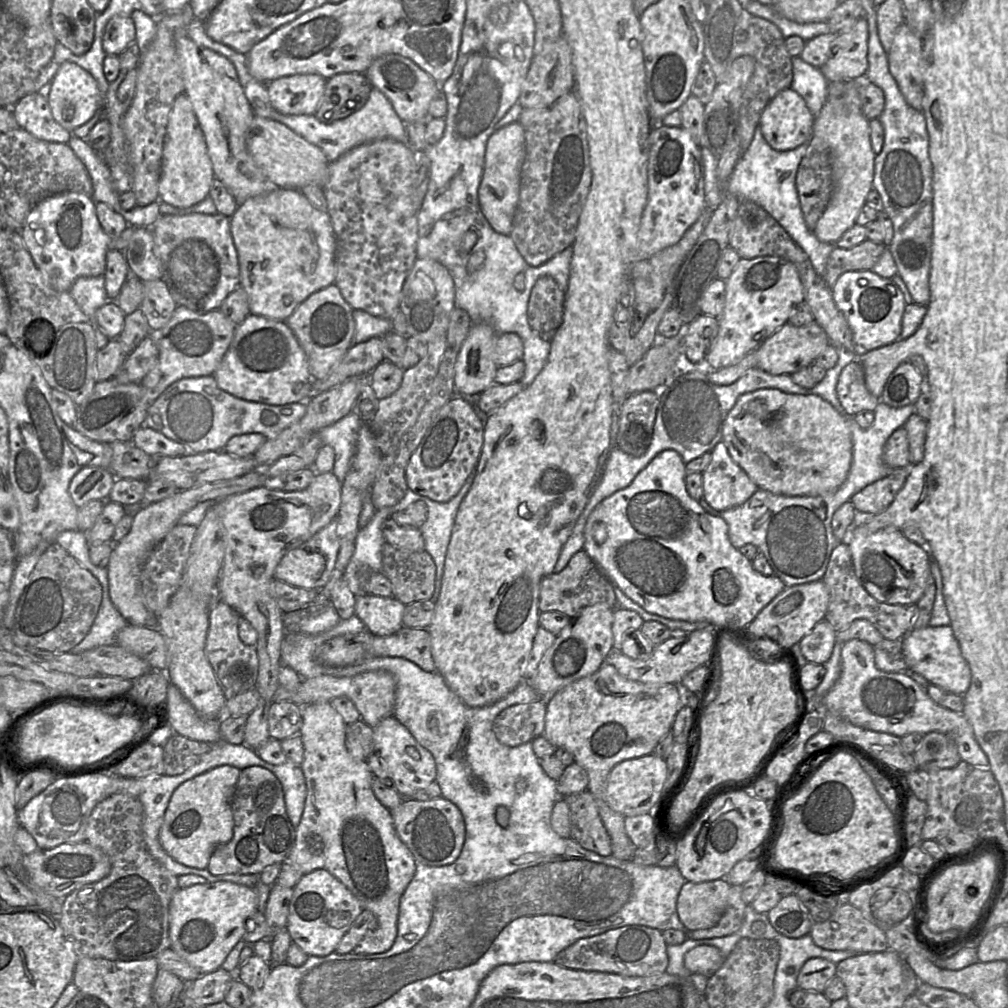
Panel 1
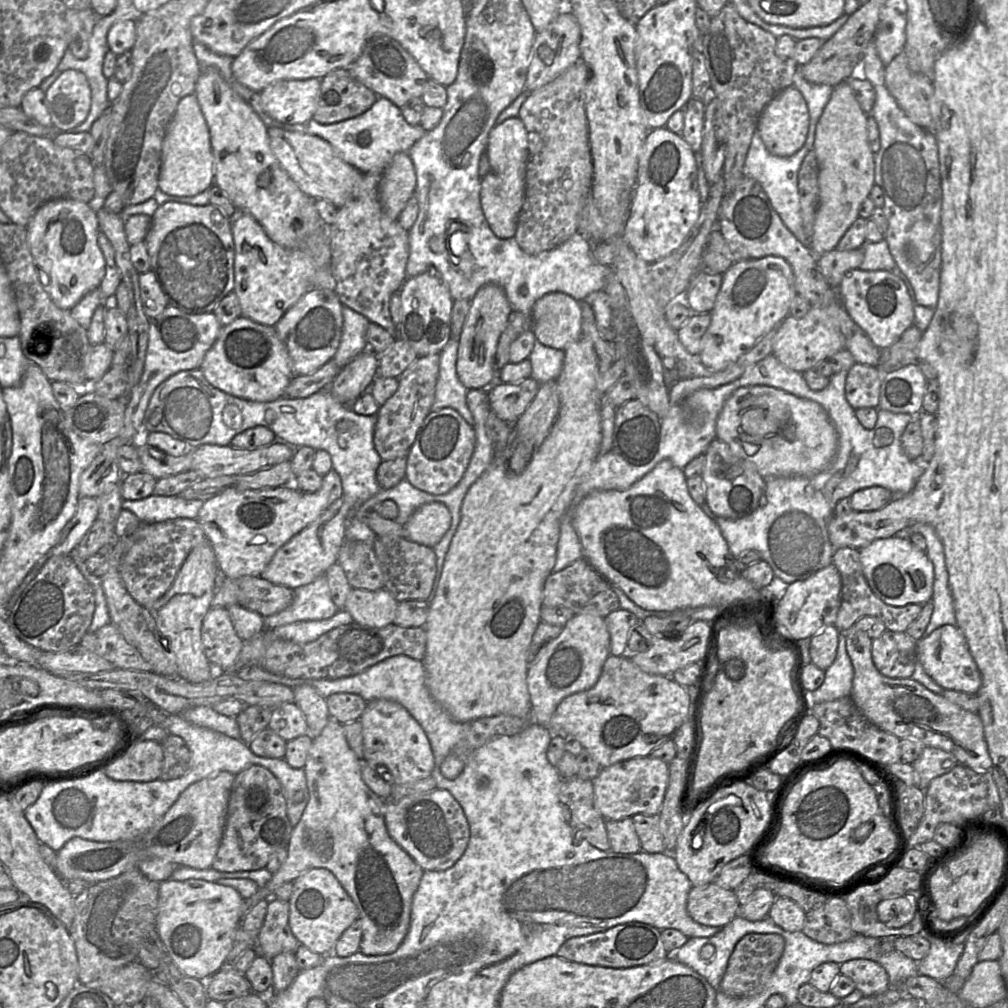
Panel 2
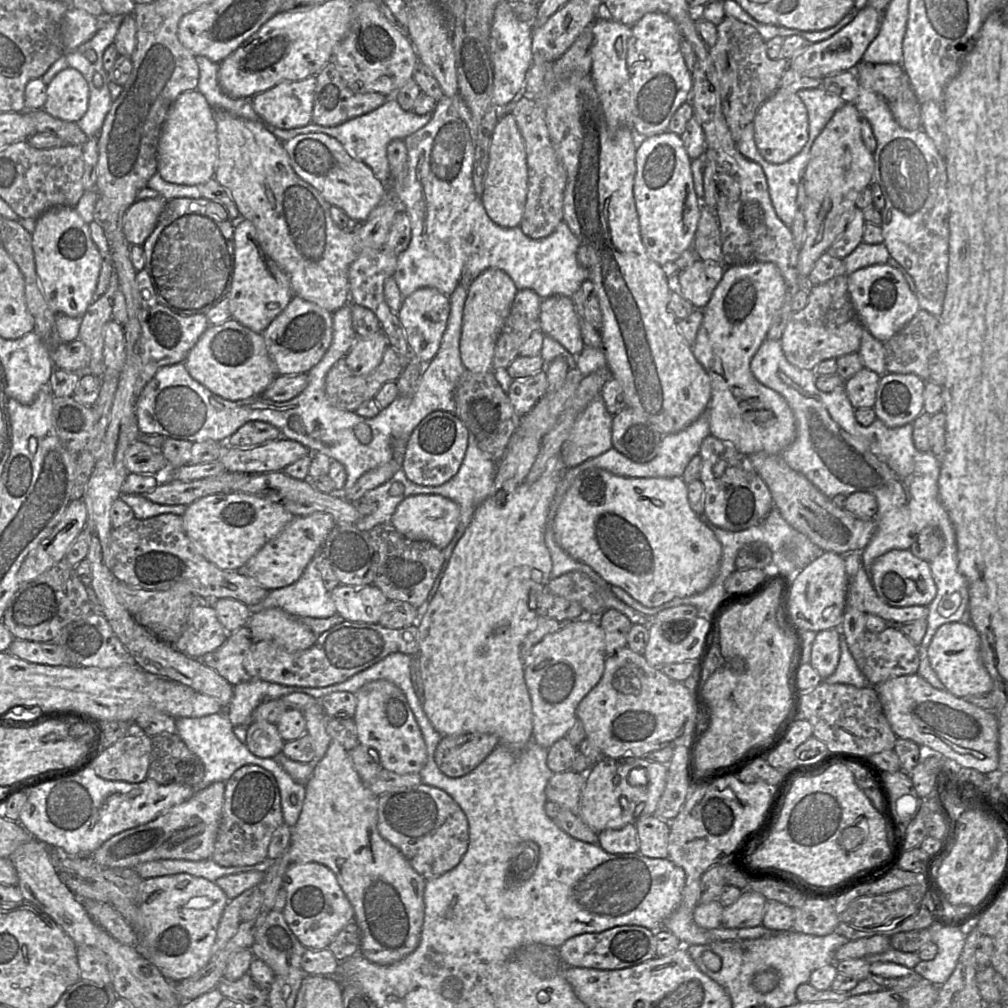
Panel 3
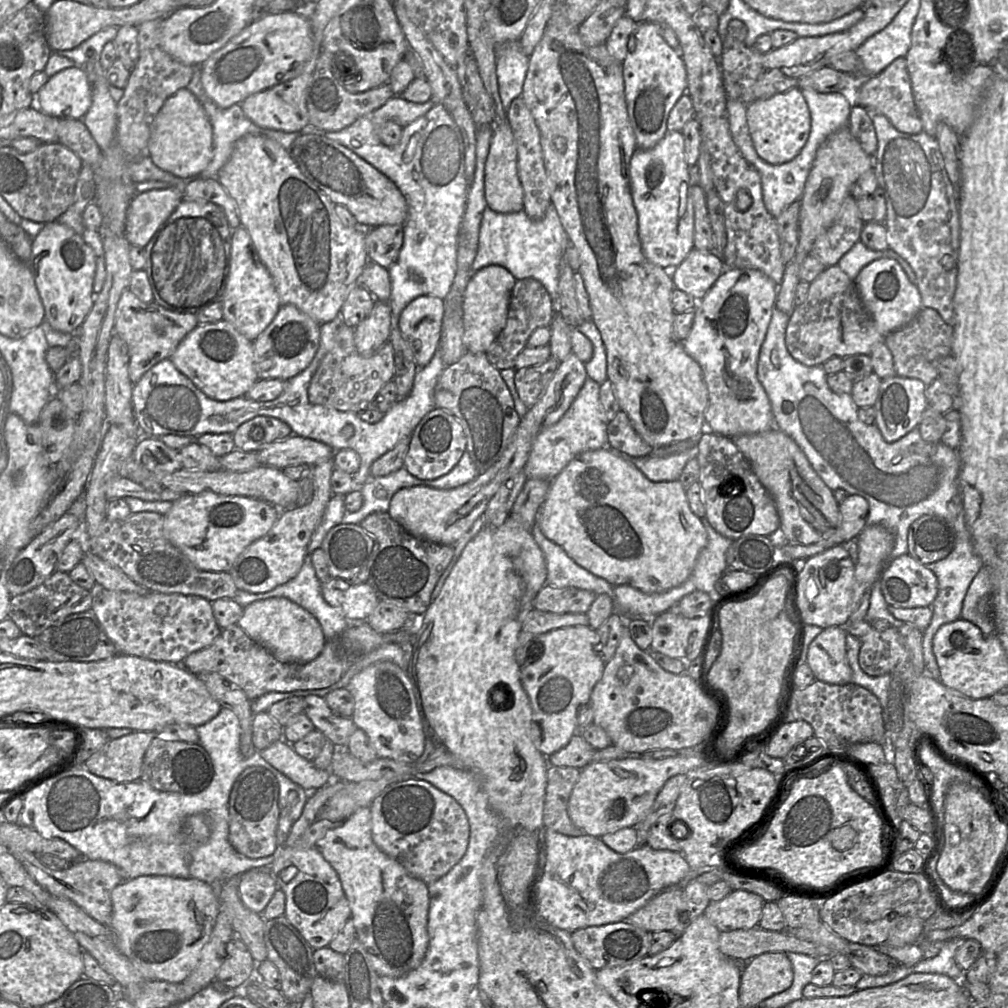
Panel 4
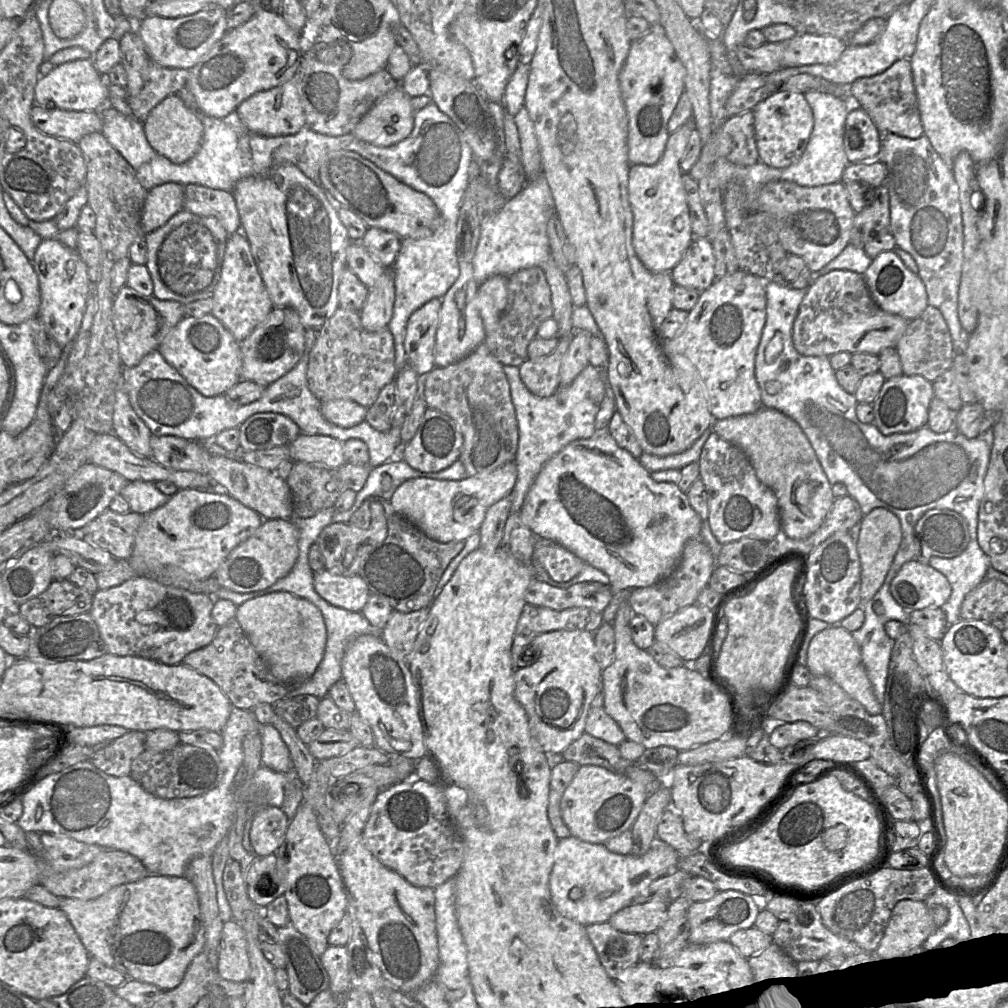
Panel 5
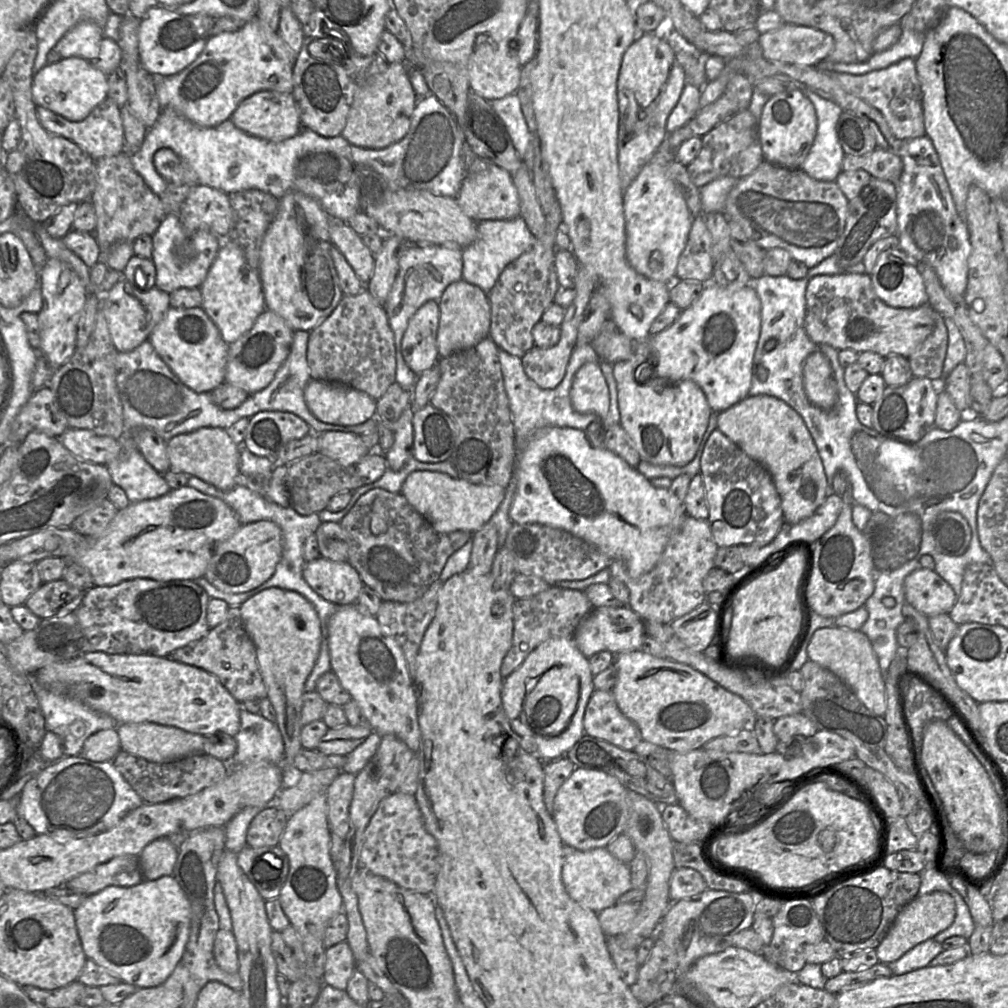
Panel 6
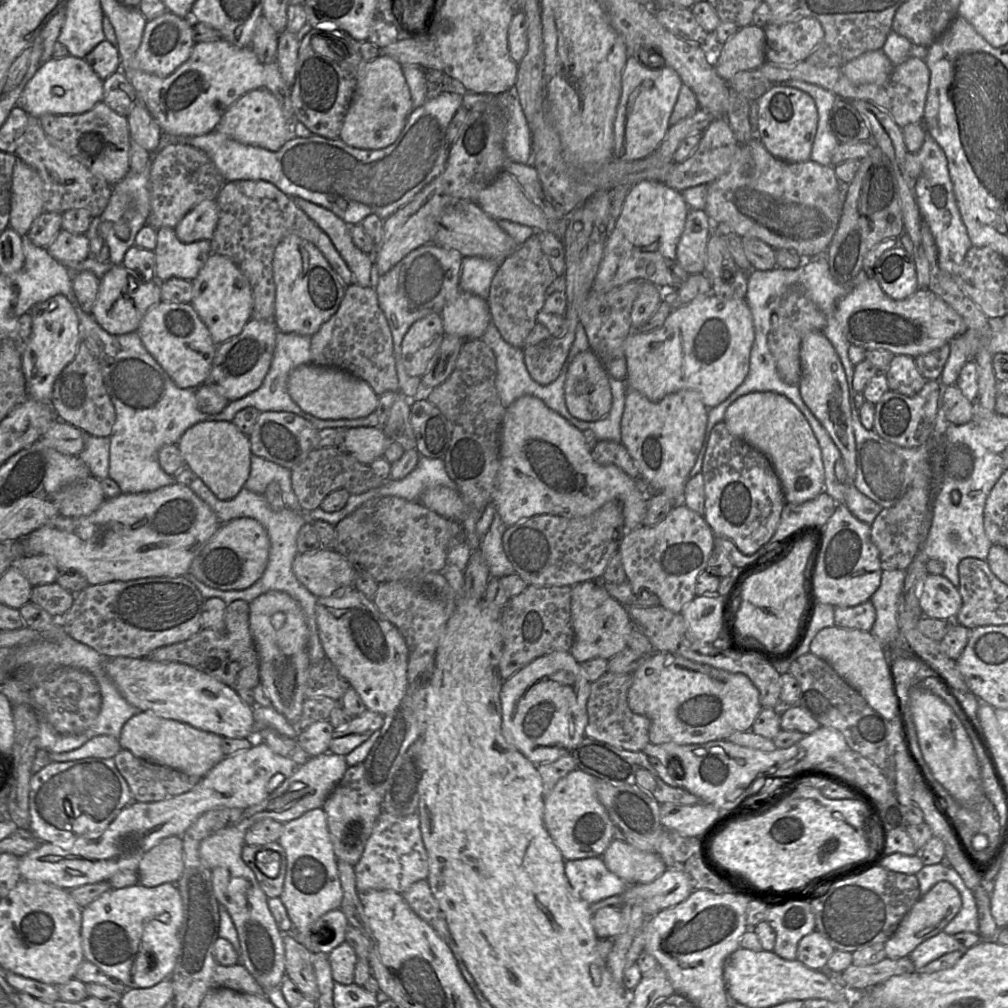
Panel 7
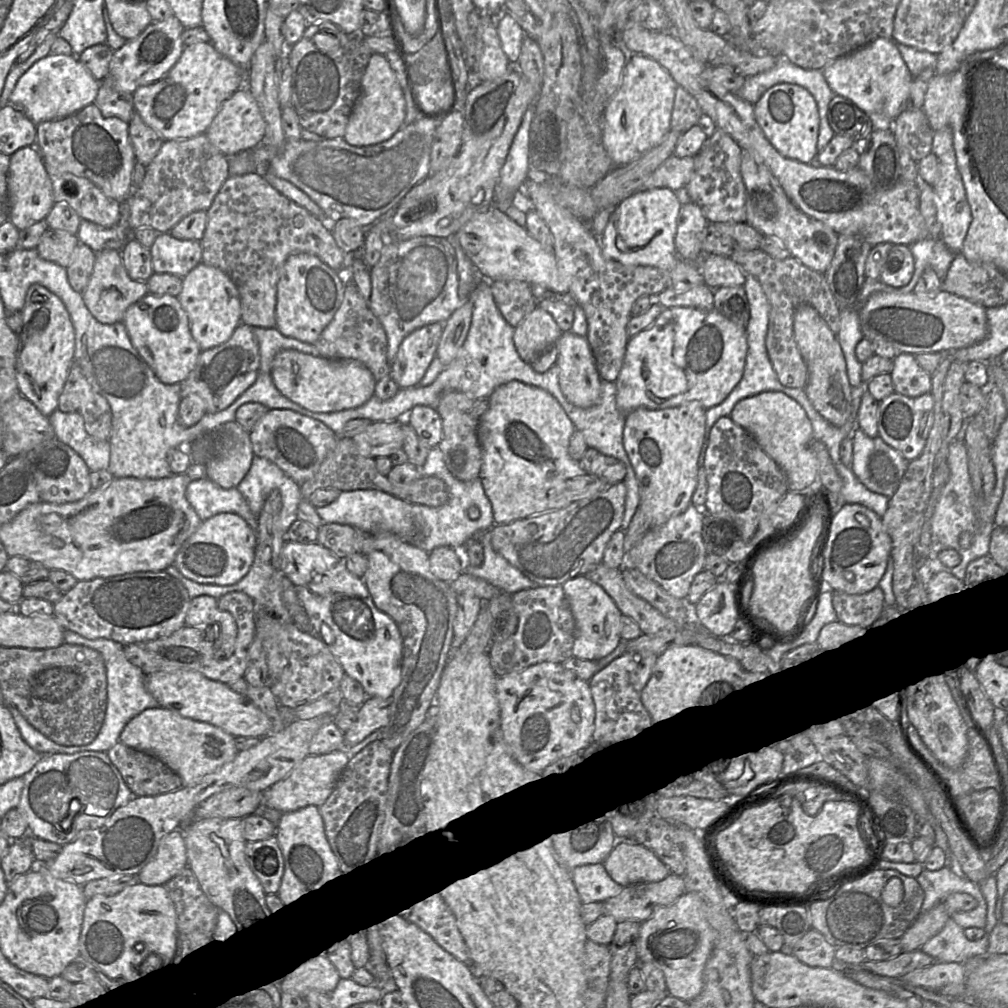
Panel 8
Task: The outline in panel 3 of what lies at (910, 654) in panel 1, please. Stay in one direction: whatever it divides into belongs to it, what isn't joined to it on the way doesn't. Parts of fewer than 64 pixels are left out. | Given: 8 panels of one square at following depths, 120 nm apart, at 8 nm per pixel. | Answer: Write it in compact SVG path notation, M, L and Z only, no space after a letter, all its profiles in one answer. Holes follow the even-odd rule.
M969 621L942 624L928 647L928 657L945 689L957 697L983 695L994 688L993 679L981 657L979 633Z

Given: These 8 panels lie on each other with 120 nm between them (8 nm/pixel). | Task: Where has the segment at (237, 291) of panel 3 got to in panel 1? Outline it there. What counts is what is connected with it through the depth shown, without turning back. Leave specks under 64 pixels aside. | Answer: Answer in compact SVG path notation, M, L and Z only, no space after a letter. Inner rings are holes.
M277 187L273 191L246 199L239 203L238 208L230 218L230 230L234 245L238 254L240 269L240 287L244 289L249 299L250 313L270 318L278 321L286 321L294 310L305 301L311 294L326 288L335 282L335 249L336 239L331 222L327 212L316 209L309 200L298 189Z

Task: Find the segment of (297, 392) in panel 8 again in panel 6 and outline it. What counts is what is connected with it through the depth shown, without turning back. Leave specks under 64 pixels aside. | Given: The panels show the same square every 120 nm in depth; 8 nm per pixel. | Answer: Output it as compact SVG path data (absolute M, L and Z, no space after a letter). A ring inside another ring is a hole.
M310 379L304 390L304 399L309 411L328 424L361 424L376 411L376 400L371 396L340 383Z

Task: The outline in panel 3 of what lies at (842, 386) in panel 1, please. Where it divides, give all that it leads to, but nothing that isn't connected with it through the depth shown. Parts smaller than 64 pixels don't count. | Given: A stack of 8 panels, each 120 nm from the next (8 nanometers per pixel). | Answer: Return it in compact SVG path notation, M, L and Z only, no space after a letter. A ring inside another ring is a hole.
M863 368L845 381L845 391L855 410L874 407L880 378L874 371Z

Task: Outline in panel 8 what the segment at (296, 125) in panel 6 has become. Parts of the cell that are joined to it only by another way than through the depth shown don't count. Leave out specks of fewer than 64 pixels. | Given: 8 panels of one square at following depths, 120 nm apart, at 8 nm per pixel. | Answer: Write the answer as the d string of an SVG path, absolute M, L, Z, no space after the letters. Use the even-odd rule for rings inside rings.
M243 86L222 103L205 135L223 155L230 157L259 146L265 130L266 124L259 105L249 89Z

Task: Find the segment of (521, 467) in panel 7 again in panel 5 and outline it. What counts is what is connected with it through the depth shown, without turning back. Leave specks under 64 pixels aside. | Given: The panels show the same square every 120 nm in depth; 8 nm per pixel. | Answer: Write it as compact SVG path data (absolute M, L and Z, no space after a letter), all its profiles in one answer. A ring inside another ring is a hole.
M607 431L598 432L592 438L574 440L551 457L545 463L528 491L520 509L520 514L523 523L536 537L551 539L567 548L586 564L604 572L610 579L609 586L613 594L621 593L625 590L649 587L666 578L677 566L686 543L694 537L700 537L702 527L702 519L691 507L687 494L681 491L675 483L654 481L650 472L641 464L639 459L621 448Z

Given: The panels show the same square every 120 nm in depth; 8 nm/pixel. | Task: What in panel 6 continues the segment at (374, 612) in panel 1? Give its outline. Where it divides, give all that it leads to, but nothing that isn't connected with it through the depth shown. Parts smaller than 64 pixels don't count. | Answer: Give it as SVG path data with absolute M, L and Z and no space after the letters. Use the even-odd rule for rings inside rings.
M321 556L305 564L303 578L314 592L337 606L356 603L364 585L349 562L335 562Z

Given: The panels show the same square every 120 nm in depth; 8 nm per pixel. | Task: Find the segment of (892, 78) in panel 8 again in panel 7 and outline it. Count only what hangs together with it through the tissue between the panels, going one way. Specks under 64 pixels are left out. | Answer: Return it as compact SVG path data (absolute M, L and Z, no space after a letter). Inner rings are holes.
M882 49L866 52L841 66L843 74L856 85L884 85L894 65Z

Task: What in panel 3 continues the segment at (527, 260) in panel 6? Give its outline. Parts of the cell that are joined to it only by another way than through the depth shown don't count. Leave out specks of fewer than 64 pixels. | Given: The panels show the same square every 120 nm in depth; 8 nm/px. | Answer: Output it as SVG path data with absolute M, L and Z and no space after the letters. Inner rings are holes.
M531 289L517 290L512 303L510 313L503 325L500 335L496 341L493 370L497 368L506 368L519 356L519 351L526 340L535 331L540 331L540 305L542 298Z

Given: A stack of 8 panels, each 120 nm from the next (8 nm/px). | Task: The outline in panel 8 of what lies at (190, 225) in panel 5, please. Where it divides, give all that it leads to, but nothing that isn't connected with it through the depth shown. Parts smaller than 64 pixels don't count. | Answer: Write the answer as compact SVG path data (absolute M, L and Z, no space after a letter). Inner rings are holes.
M169 232L158 233L150 248L152 267L156 273L169 273L184 278L202 260L198 240L181 240Z

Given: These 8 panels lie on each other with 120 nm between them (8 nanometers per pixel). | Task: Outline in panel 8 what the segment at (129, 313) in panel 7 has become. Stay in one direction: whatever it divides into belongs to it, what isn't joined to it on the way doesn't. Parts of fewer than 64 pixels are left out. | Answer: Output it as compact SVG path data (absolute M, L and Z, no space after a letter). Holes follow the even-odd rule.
M104 248L95 253L94 269L87 288L82 294L84 302L91 314L100 323L114 324L122 322L127 308L149 293L147 283L135 281L128 275L120 251Z

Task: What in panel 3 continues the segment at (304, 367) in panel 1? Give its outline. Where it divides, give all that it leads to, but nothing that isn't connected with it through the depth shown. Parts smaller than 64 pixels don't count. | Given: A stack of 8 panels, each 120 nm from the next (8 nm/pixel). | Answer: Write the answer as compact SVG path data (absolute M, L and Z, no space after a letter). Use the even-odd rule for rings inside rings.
M232 318L219 325L210 325L189 351L184 365L193 379L212 393L230 401L262 395L265 389L278 376L262 334L253 332Z

